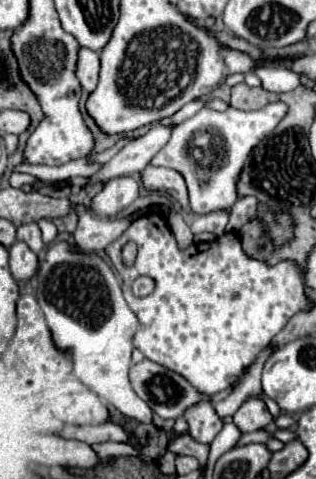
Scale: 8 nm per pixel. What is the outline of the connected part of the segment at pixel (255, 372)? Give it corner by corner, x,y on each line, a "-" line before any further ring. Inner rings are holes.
269,345
267,349
263,349
257,355
257,359
253,361
253,365
249,367
249,371
243,375
243,379
239,381
239,385
233,389
233,393
227,399
223,399
223,401
213,405
215,413
221,419
227,417
227,415
233,415
247,399
263,399
263,393
261,393
263,391
261,389
261,371
263,371
263,365
265,365
265,361
267,361
267,357
271,355
273,349
275,349
275,345

